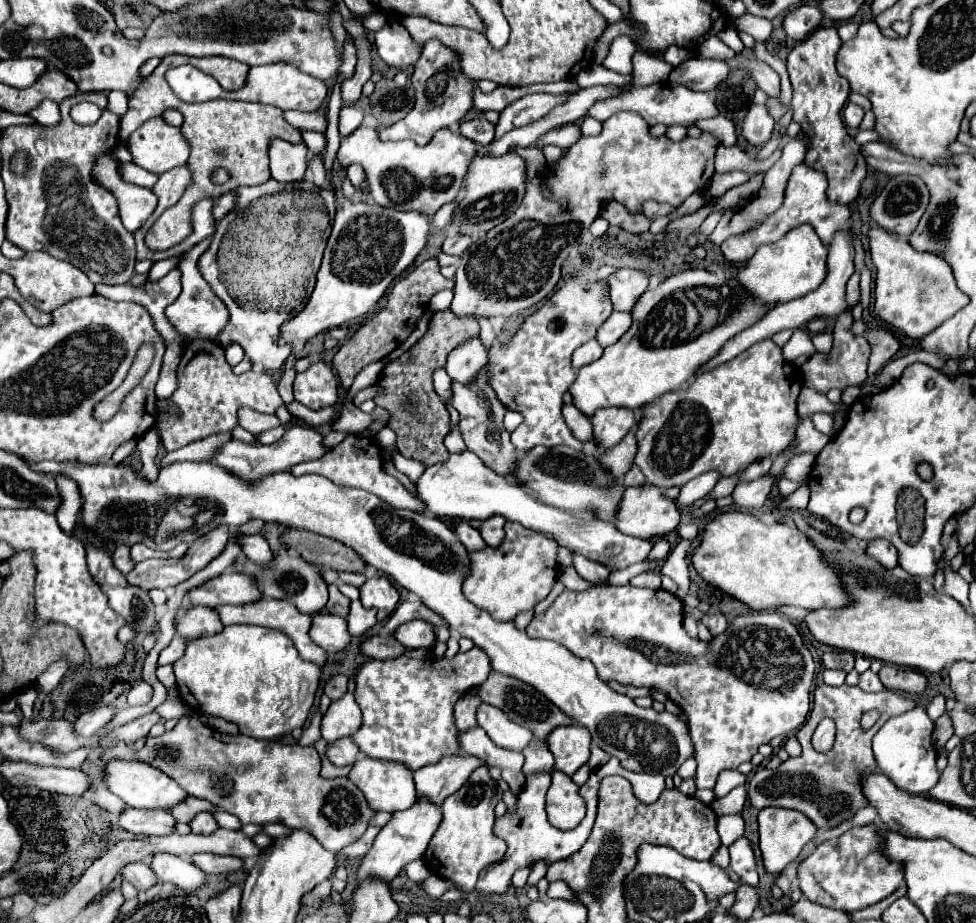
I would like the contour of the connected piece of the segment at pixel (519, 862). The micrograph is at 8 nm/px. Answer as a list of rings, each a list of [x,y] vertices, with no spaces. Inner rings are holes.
[[[610,757],[610,761],[606,765],[602,765],[602,767],[598,767],[596,771],[590,773],[588,781],[579,789],[579,794],[586,801],[586,817],[584,817],[584,821],[576,829],[572,829],[572,831],[560,831],[560,829],[552,827],[548,823],[548,817],[546,817],[546,791],[550,787],[550,773],[530,775],[526,779],[524,789],[518,795],[518,809],[516,809],[516,813],[506,813],[494,825],[494,833],[500,839],[504,839],[506,845],[508,845],[504,861],[498,861],[496,865],[490,865],[488,869],[484,869],[484,873],[480,873],[480,883],[476,885],[476,889],[480,893],[484,893],[484,895],[494,895],[494,893],[502,895],[510,887],[510,881],[512,881],[512,875],[514,875],[516,869],[526,867],[526,865],[530,867],[530,865],[534,865],[536,861],[542,861],[542,859],[546,863],[554,863],[554,861],[566,859],[572,853],[576,853],[586,843],[586,839],[588,839],[588,835],[592,831],[592,823],[596,819],[596,805],[598,805],[598,783],[606,775],[620,775],[620,777],[628,779],[633,784],[633,792],[636,798],[647,805],[658,801],[658,797],[664,791],[664,777],[650,775],[650,773],[632,773],[630,769],[624,769],[620,765],[620,761],[616,761],[616,757]],[[642,781],[648,783],[648,789],[643,789],[644,783],[641,783]]]

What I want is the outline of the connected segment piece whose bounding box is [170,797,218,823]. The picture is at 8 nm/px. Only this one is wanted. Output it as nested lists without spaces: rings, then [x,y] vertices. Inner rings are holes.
[[[188,797],[188,799],[184,799],[180,805],[176,805],[174,809],[170,809],[170,813],[172,813],[180,823],[192,821],[192,817],[194,817],[196,813],[202,813],[202,811],[206,811],[206,813],[216,813],[218,809],[216,809],[216,805],[212,805],[212,803],[208,803],[208,801],[202,801],[202,799],[196,799],[196,797]]]

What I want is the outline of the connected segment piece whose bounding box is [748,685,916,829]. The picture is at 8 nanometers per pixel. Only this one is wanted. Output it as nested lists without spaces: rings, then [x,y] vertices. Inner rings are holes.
[[[850,685],[816,687],[808,719],[796,733],[796,739],[800,741],[800,745],[804,745],[802,755],[794,759],[786,759],[774,771],[760,769],[750,781],[750,789],[748,789],[750,803],[756,809],[786,807],[786,809],[802,811],[820,829],[836,827],[842,821],[852,819],[858,809],[868,805],[868,799],[862,793],[862,777],[868,773],[878,773],[876,759],[872,755],[872,737],[890,717],[902,715],[914,707],[916,703],[912,697],[904,697],[902,693],[892,693],[890,689],[882,689],[878,693],[866,693],[860,687],[850,687]],[[870,709],[878,709],[880,719],[874,727],[862,731],[860,717],[864,711]],[[824,717],[830,717],[836,723],[836,743],[828,753],[818,753],[812,749],[810,737]]]

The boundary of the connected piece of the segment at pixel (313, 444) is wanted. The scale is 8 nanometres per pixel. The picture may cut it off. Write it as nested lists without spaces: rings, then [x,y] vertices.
[[[294,425],[290,429],[286,429],[284,437],[272,445],[246,445],[242,441],[228,441],[226,445],[222,445],[218,449],[216,455],[216,463],[224,469],[228,469],[228,473],[238,475],[242,481],[250,481],[250,479],[260,479],[264,475],[272,475],[284,469],[290,469],[302,461],[312,461],[322,457],[328,451],[328,447],[322,445],[322,435],[318,431],[314,431],[312,427],[300,427]]]

